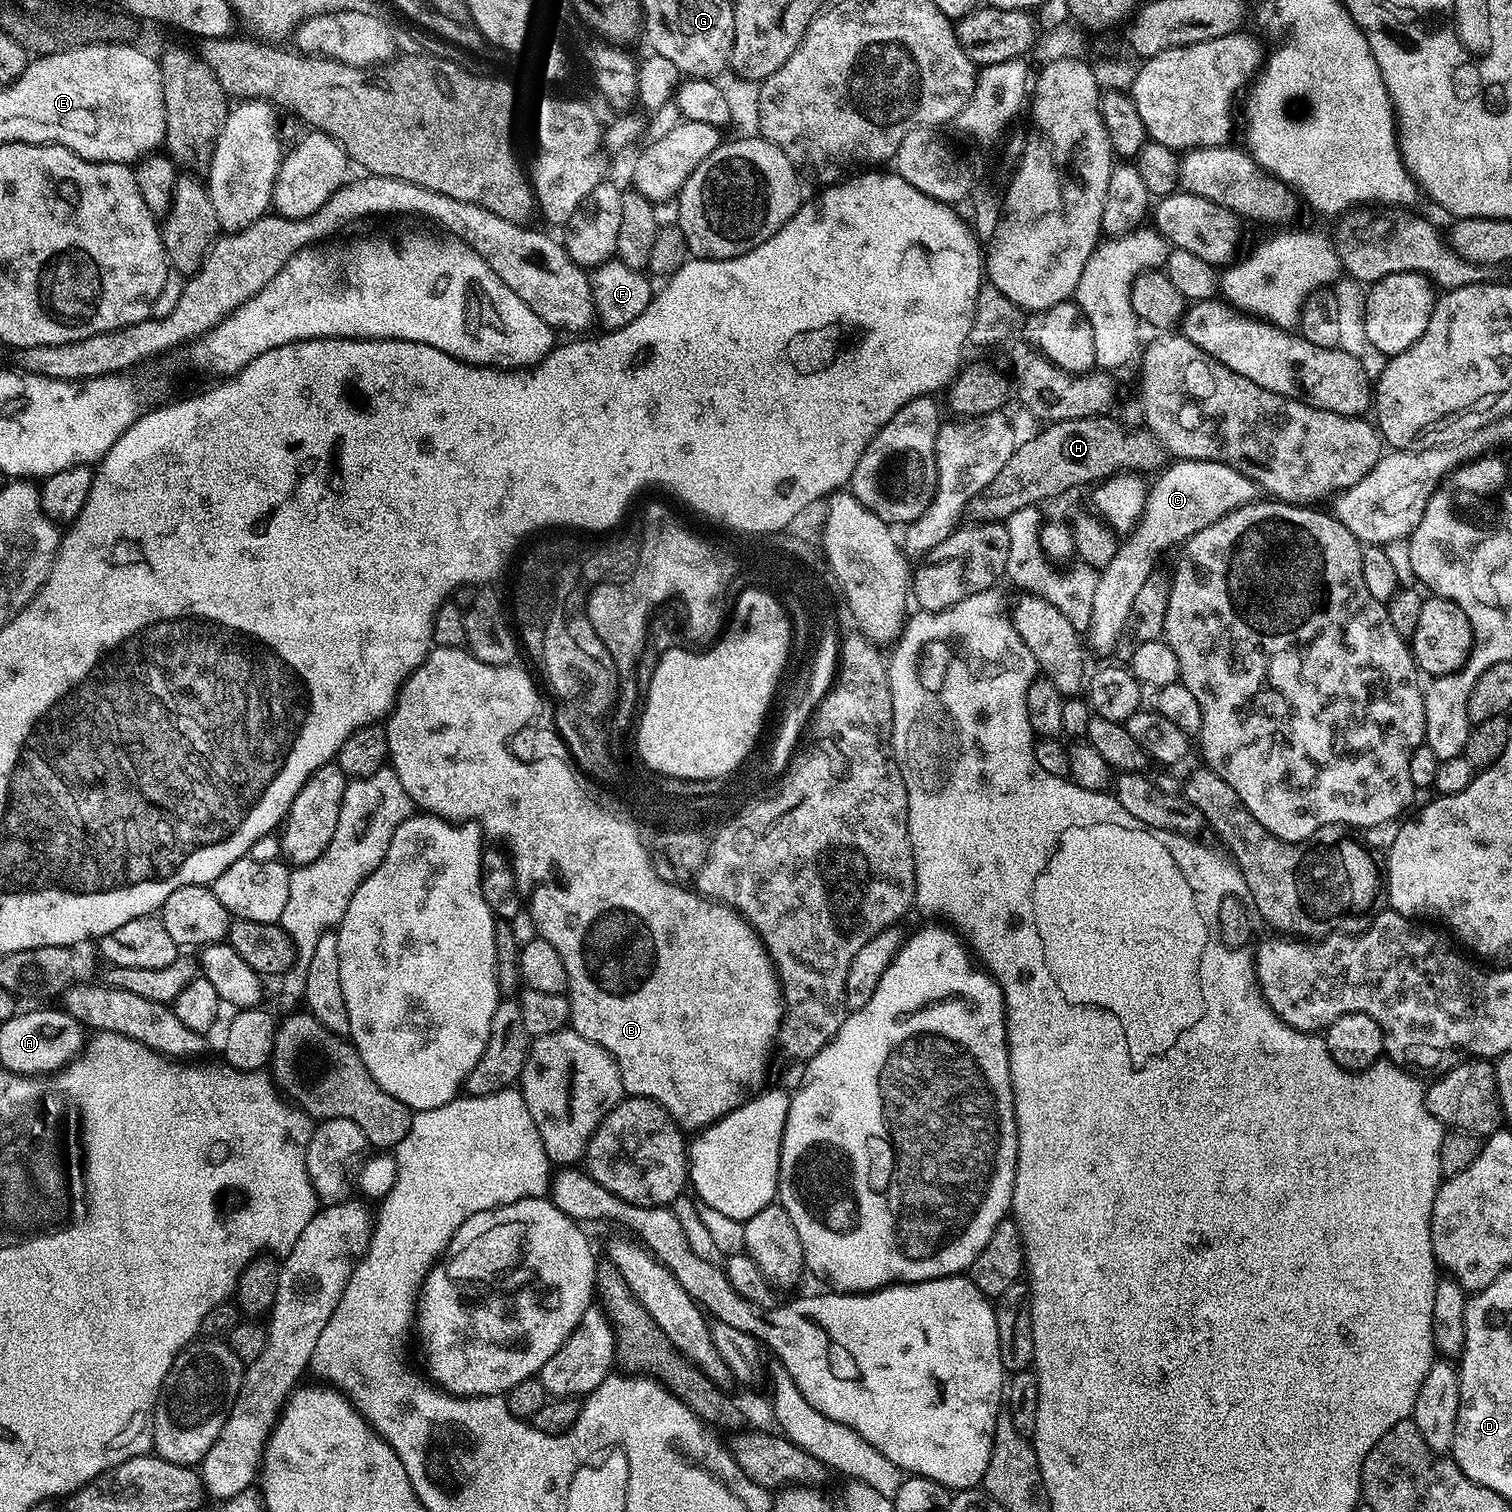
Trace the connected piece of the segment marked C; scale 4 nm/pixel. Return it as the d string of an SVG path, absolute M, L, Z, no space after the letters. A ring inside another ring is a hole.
M1177 459L1175 462L1169 463L1168 467L1155 477L1155 480L1156 485L1153 483L1148 492L1148 504L1144 507L1144 517L1140 519L1139 524L1131 533L1130 539L1132 541L1129 544L1117 547L1114 558L1110 558L1110 562L1105 568L1099 569L1097 586L1095 587L1093 618L1086 634L1086 640L1091 651L1092 648L1096 652L1112 652L1115 650L1120 635L1125 635L1128 627L1134 598L1138 594L1138 590L1142 590L1146 578L1153 575L1155 568L1152 567L1156 564L1156 555L1159 552L1183 545L1184 541L1190 539L1194 534L1214 526L1214 522L1226 518L1226 514L1253 503L1257 499L1256 492L1258 493L1258 486L1249 476L1226 466L1222 462L1210 462L1209 460Z

